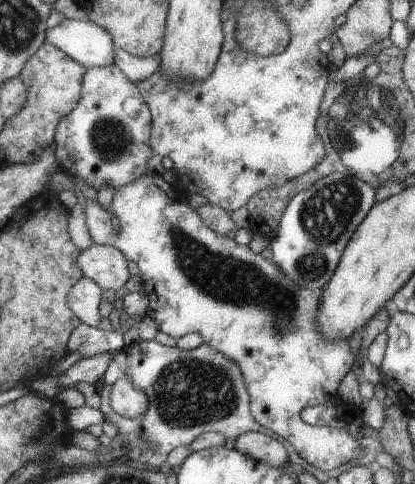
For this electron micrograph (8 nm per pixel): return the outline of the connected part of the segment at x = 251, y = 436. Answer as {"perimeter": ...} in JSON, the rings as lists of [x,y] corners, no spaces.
{"perimeter":[[[254,431],[242,433],[241,436],[236,437],[233,449],[256,461],[262,461],[269,467],[283,467],[288,459],[284,447],[276,439]]]}

